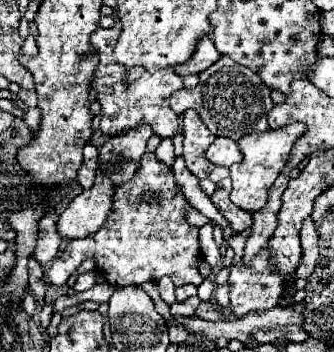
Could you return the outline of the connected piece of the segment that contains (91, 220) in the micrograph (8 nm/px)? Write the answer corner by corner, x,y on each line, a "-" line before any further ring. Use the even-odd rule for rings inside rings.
98,174
98,180
90,190
84,190
76,196
70,206
60,214
58,232
64,240
90,236
102,228
106,218
112,212
112,196
114,184
104,176

